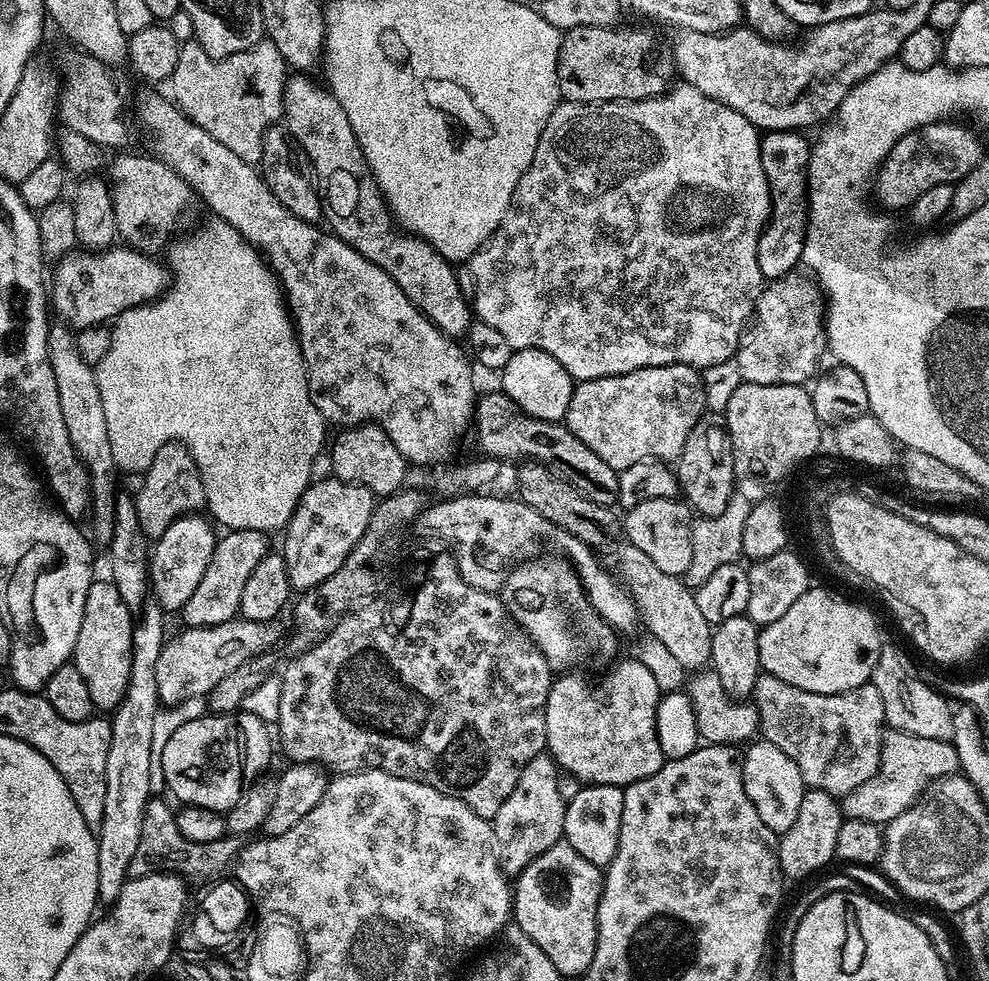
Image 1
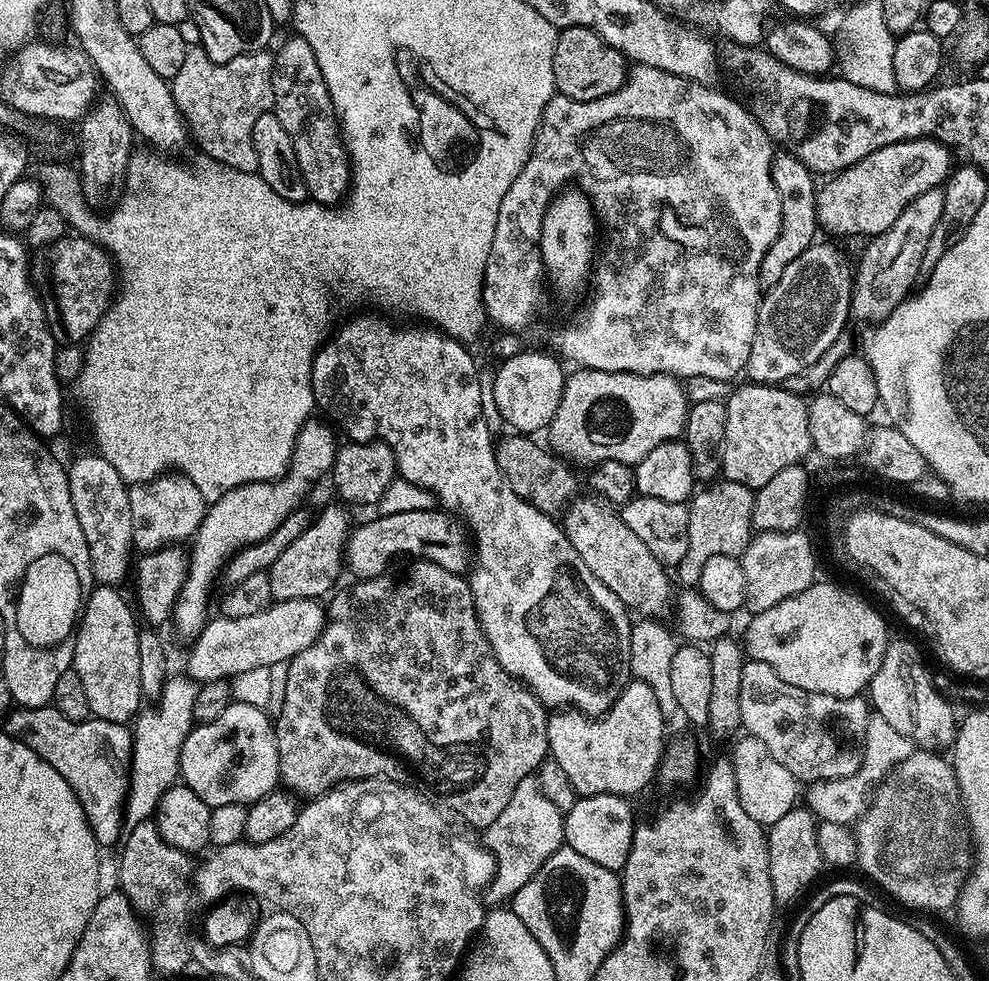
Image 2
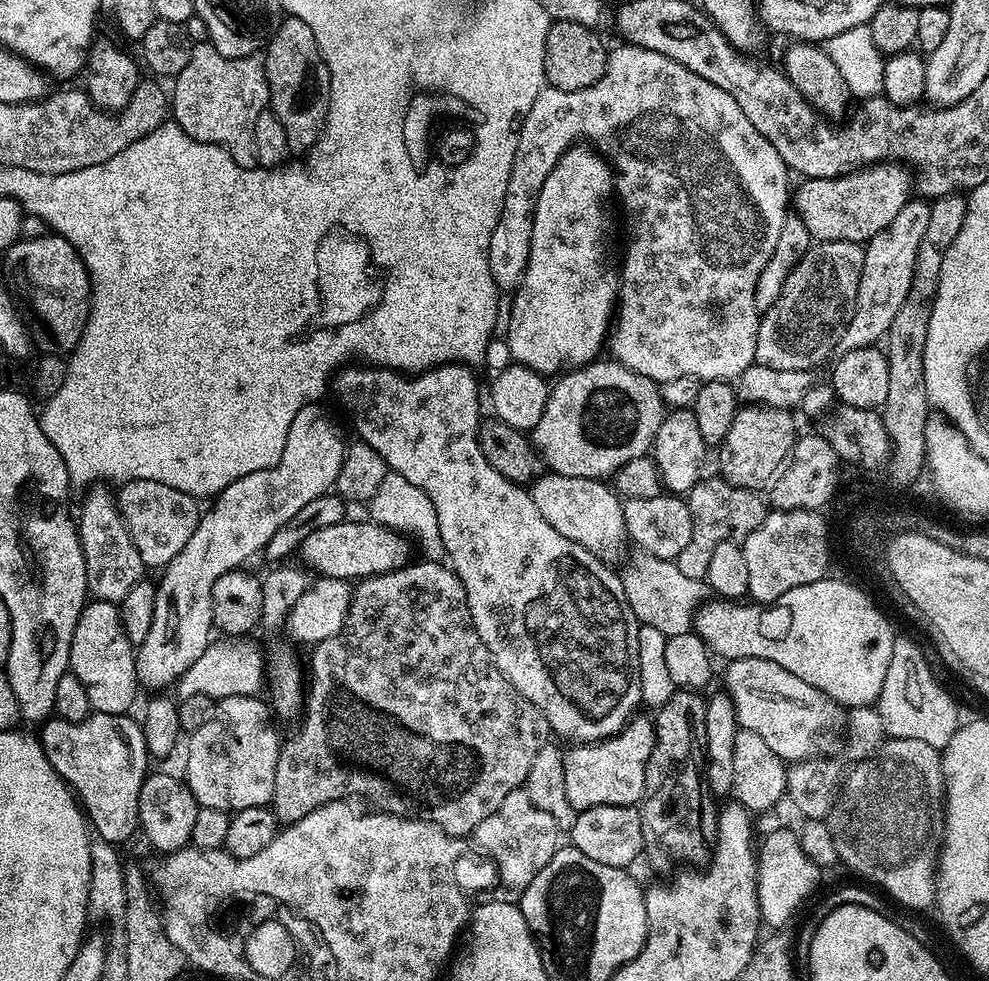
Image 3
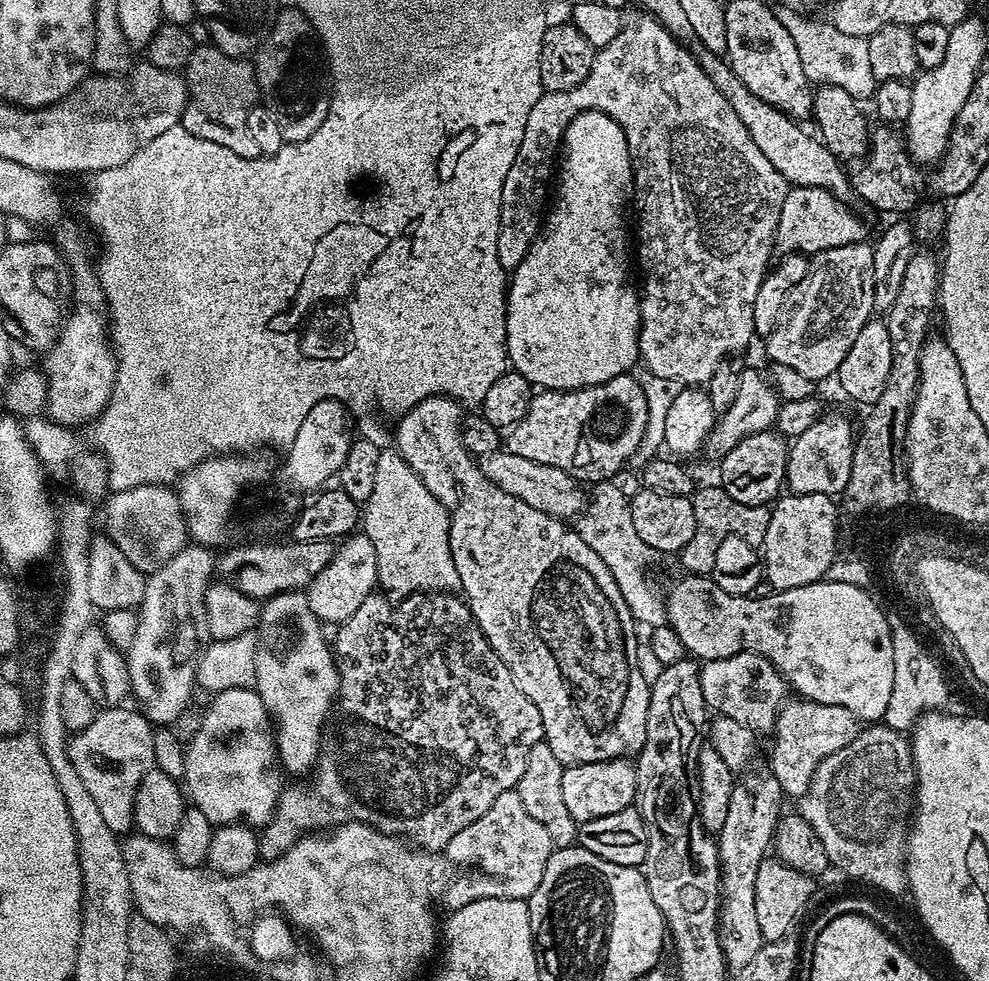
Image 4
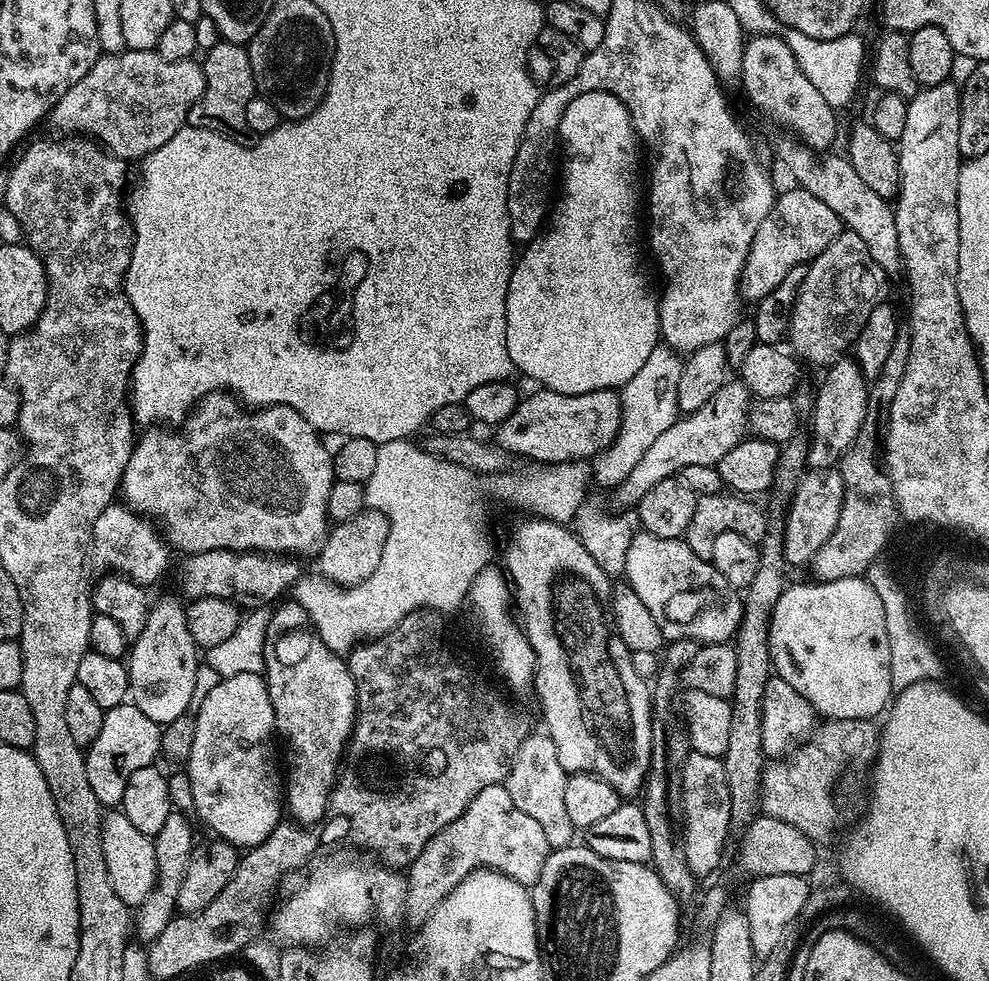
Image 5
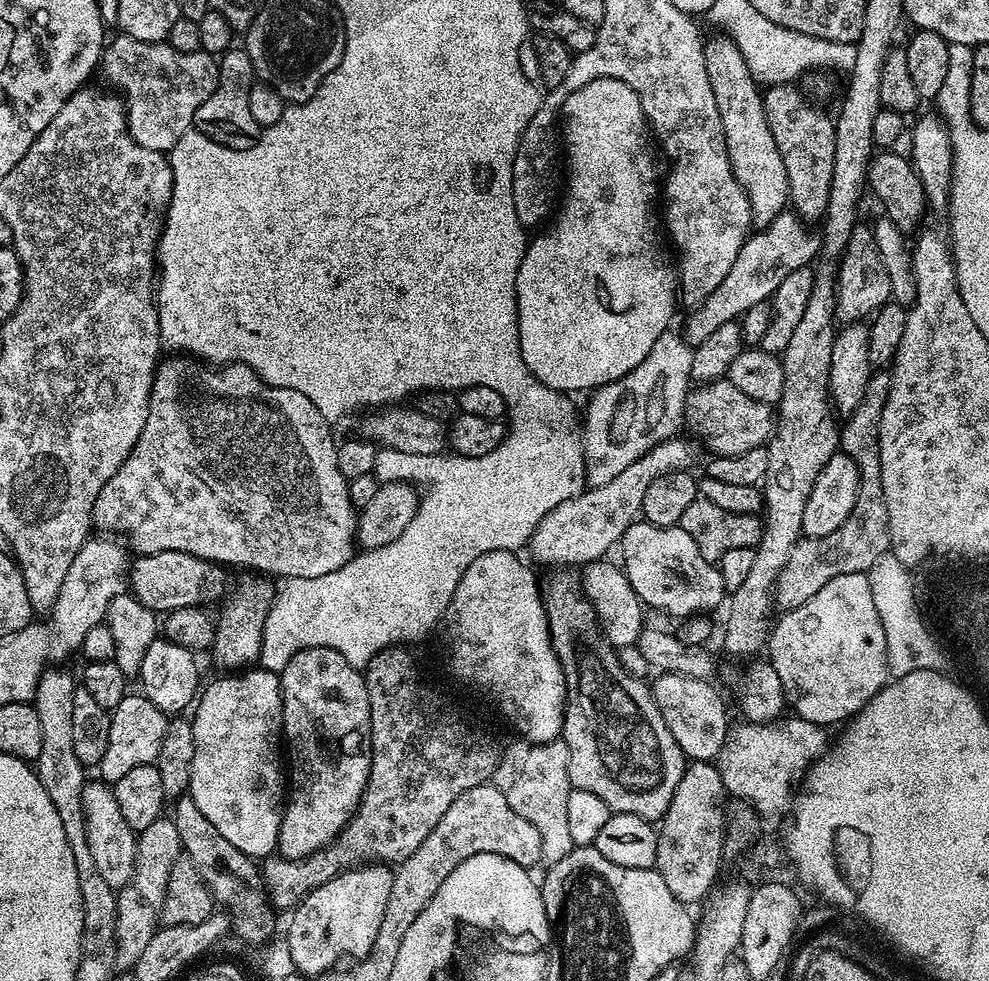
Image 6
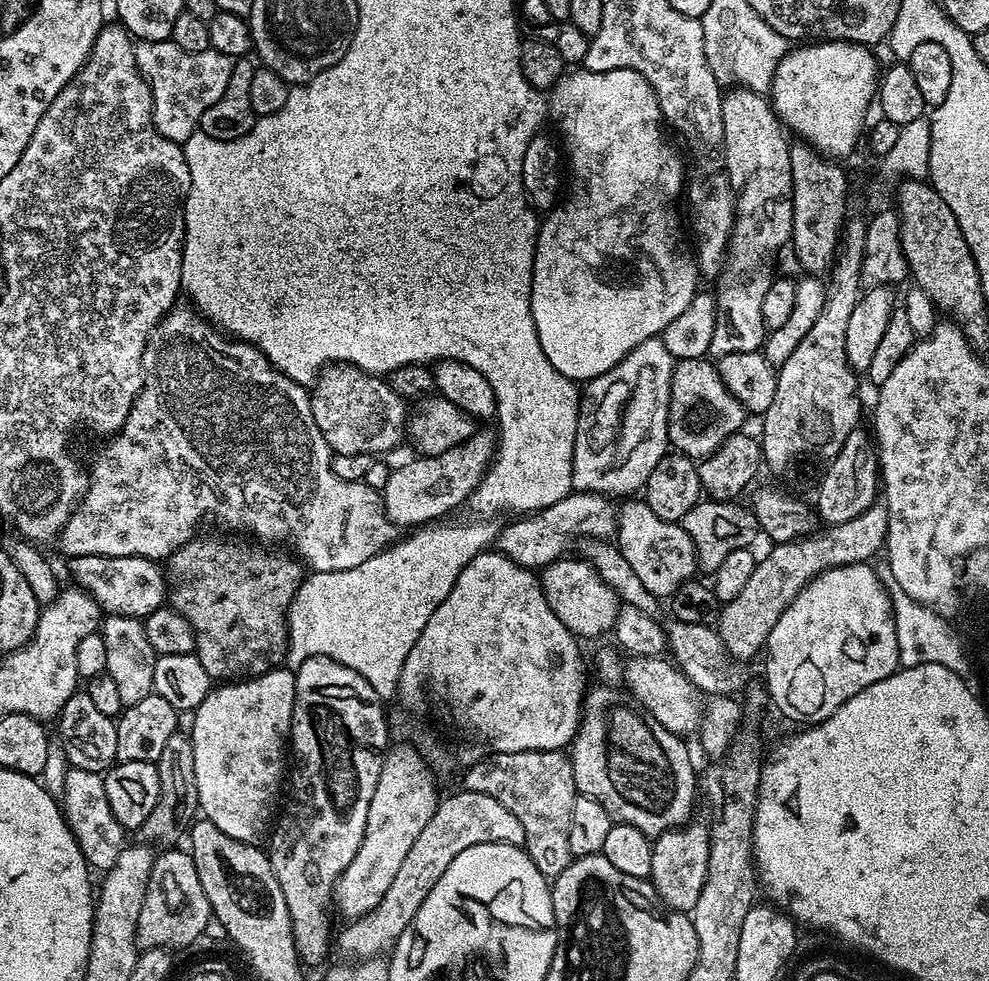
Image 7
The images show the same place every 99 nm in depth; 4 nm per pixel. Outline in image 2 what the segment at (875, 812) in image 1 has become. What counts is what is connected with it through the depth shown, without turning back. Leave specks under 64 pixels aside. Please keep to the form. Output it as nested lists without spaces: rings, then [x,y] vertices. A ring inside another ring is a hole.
[[[872,714],[868,717],[866,734],[864,735],[864,760],[855,776],[847,776],[841,780],[817,780],[809,783],[807,808],[815,814],[819,821],[838,822],[839,824],[855,825],[871,804],[877,788],[888,779],[888,773],[906,758],[910,758],[914,745],[906,734],[898,734],[886,718]]]

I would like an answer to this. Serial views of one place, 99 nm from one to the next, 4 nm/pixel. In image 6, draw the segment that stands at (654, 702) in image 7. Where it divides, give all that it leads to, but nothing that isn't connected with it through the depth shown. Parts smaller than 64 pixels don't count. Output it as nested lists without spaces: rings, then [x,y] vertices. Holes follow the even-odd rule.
[[[660,672],[657,677],[650,684],[652,697],[666,722],[666,730],[674,734],[674,742],[678,742],[689,761],[715,761],[726,742],[730,727],[728,708],[715,683],[674,672]]]

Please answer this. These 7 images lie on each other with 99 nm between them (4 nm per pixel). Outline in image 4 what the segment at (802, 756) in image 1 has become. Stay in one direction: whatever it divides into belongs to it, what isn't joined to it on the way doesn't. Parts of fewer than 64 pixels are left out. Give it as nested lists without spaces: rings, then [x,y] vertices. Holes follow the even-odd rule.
[[[736,650],[733,656],[721,654],[716,660],[703,661],[700,685],[704,703],[713,713],[734,718],[754,734],[771,733],[776,726],[776,716],[790,692],[783,676],[765,656],[756,650]]]

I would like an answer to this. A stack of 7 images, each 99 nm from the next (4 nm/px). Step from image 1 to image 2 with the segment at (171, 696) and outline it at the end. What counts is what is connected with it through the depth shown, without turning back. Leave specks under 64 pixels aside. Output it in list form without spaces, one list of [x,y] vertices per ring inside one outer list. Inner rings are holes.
[[[301,598],[298,600],[277,600],[269,604],[266,610],[262,610],[258,614],[250,614],[250,618],[230,618],[229,616],[220,614],[216,617],[209,619],[208,623],[205,624],[204,628],[196,637],[191,641],[192,649],[188,652],[188,669],[186,669],[187,675],[192,678],[193,681],[203,682],[206,680],[228,680],[233,676],[242,674],[246,670],[254,670],[259,673],[261,670],[268,670],[264,668],[272,668],[275,664],[280,666],[287,665],[288,661],[293,660],[298,654],[302,654],[302,650],[306,650],[306,646],[310,646],[312,643],[320,637],[324,632],[324,626],[326,623],[326,608],[324,608],[319,599],[316,598]]]

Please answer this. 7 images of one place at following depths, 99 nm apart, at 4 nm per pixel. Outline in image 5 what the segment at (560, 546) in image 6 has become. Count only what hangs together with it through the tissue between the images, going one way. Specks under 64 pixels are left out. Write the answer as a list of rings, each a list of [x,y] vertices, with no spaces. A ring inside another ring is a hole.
[[[732,378],[718,388],[714,398],[696,412],[679,417],[649,447],[619,487],[615,489],[617,507],[634,508],[658,482],[673,479],[686,466],[715,465],[727,451],[743,440],[747,431],[750,393],[741,379]]]

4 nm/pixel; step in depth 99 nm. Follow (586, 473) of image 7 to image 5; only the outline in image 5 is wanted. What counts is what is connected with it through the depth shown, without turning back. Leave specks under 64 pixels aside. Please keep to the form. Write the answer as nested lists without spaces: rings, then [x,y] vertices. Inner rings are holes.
[[[658,346],[650,354],[650,358],[646,358],[642,370],[638,370],[638,374],[634,374],[636,384],[634,386],[623,386],[623,388],[619,389],[620,429],[611,442],[614,445],[614,452],[611,452],[609,448],[605,448],[597,452],[591,461],[590,467],[592,469],[592,480],[595,487],[597,484],[600,488],[609,488],[609,490],[617,489],[620,483],[630,475],[634,466],[641,461],[642,454],[666,430],[669,430],[671,424],[678,419],[678,413],[680,412],[680,407],[678,406],[678,380],[680,378],[682,378],[681,357],[667,346]],[[652,376],[654,376],[654,380],[656,380],[656,376],[660,378],[656,382],[656,390],[660,390],[658,396],[656,396],[656,406],[654,406],[654,400],[650,396],[652,394],[650,388],[646,384],[640,384],[638,386],[638,380],[648,380]],[[638,396],[644,396],[644,398],[640,400]],[[628,404],[630,404],[630,412],[632,412],[630,416],[628,416]],[[634,408],[638,408],[640,412],[646,412],[646,414],[634,416]],[[618,450],[624,450],[624,452],[618,452]]]

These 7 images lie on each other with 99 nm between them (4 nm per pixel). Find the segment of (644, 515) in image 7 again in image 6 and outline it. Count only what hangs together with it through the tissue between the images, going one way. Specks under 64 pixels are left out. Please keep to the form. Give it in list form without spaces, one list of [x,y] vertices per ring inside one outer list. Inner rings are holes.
[[[635,522],[625,531],[618,543],[624,551],[622,569],[637,592],[642,605],[660,612],[669,612],[675,618],[707,613],[716,604],[718,568],[698,550],[694,538],[679,526],[663,528],[647,522]]]

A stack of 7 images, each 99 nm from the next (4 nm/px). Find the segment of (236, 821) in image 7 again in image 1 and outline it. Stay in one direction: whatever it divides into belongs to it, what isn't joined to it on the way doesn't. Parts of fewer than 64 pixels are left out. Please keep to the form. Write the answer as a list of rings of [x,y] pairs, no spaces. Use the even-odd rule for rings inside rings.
[[[243,710],[231,715],[205,714],[186,722],[170,735],[166,746],[158,752],[167,791],[172,791],[181,800],[181,805],[227,813],[244,797],[246,785],[254,774],[263,773],[260,771],[272,756],[274,736],[268,733],[268,728],[265,721]]]

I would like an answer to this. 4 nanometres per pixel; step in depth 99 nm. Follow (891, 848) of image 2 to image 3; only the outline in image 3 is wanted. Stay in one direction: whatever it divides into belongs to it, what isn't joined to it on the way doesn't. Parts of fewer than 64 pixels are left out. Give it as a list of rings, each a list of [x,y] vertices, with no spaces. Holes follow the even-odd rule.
[[[902,738],[894,740],[885,739],[878,751],[869,756],[867,760],[855,761],[852,769],[845,771],[842,776],[842,783],[838,789],[836,803],[833,804],[827,814],[828,829],[834,838],[834,850],[836,859],[842,865],[845,864],[852,872],[857,872],[869,885],[875,886],[881,893],[893,896],[900,904],[908,908],[929,908],[933,907],[936,898],[936,866],[940,863],[940,845],[944,839],[944,771],[940,765],[941,749],[930,746],[927,742],[917,742],[915,738]]]

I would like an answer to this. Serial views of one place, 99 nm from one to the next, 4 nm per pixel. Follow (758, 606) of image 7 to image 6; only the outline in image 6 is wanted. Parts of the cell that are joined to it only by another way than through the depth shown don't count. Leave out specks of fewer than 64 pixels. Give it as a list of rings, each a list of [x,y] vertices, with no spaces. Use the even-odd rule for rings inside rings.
[[[888,370],[873,371],[870,382],[866,386],[866,394],[862,394],[862,402],[847,415],[848,420],[839,425],[840,447],[854,462],[860,475],[858,494],[854,502],[854,510],[850,510],[850,518],[834,530],[834,534],[825,536],[809,536],[796,541],[794,550],[790,550],[790,558],[776,579],[774,604],[777,609],[787,610],[802,606],[826,582],[834,582],[842,574],[867,574],[890,550],[890,530],[888,529],[888,511],[886,510],[886,494],[882,490],[882,454],[880,453],[880,427],[882,426],[882,410],[886,410],[886,398],[890,394],[892,373]]]

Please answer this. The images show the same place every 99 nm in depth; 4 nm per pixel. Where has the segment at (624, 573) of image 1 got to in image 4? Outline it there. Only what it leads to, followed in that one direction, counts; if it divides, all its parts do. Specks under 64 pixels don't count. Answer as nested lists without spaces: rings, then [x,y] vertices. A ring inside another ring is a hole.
[[[501,450],[479,457],[478,460],[482,474],[490,478],[506,494],[514,494],[526,506],[534,506],[534,510],[542,510],[548,516],[557,518],[576,518],[583,512],[586,505],[586,492],[580,488],[581,481],[576,480],[558,466],[546,466],[542,462],[534,462],[530,458],[522,458],[518,454]]]

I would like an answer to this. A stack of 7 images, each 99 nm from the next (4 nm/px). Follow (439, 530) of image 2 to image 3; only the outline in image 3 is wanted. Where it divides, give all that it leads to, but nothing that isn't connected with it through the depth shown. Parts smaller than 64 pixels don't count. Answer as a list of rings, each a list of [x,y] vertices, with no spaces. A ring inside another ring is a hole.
[[[346,518],[341,524],[314,530],[314,534],[310,534],[310,538],[300,544],[299,563],[313,573],[316,571],[321,577],[329,576],[349,582],[359,582],[369,576],[381,576],[409,563],[409,541],[401,533],[373,522],[365,523]]]

